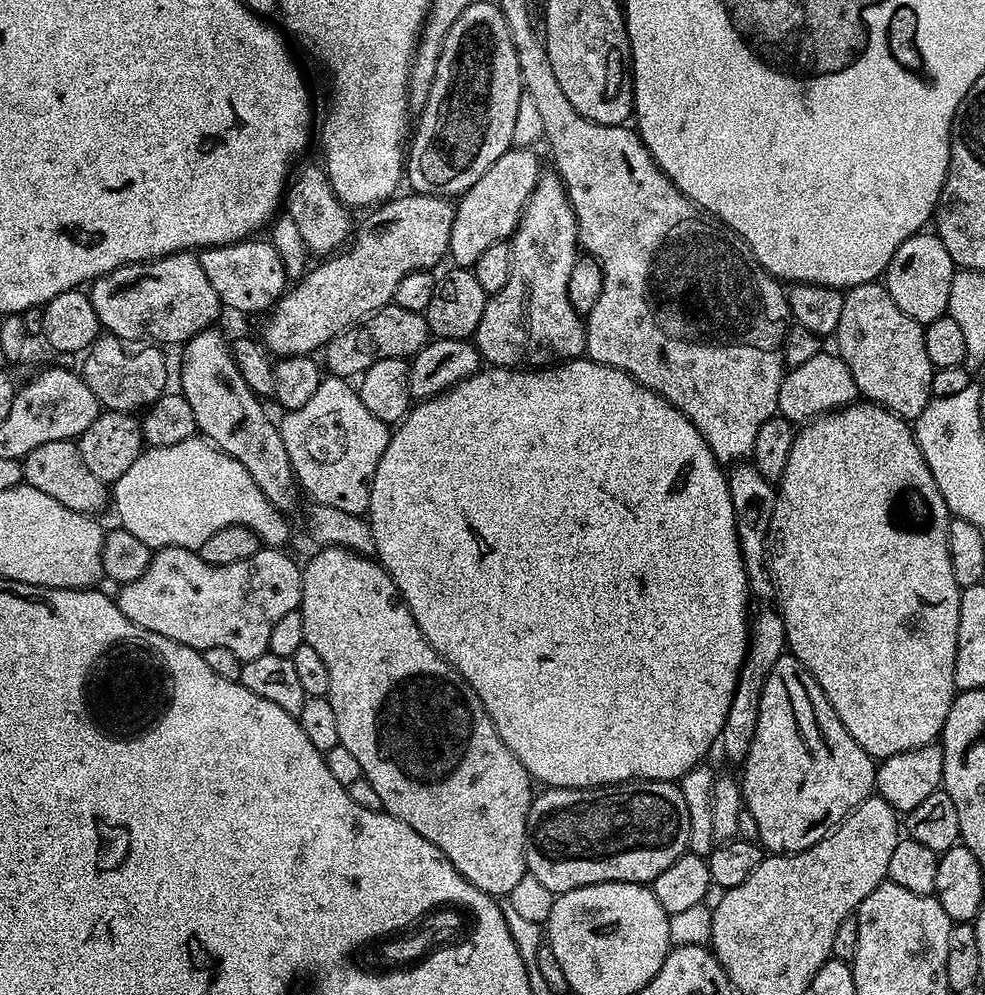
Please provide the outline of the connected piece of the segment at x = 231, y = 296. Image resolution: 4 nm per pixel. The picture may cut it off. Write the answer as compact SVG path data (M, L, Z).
M260 239L239 240L236 244L214 246L199 253L202 271L206 273L210 286L214 286L214 294L218 294L225 309L262 314L271 309L284 295L290 277L286 274L278 250L274 250L271 239Z

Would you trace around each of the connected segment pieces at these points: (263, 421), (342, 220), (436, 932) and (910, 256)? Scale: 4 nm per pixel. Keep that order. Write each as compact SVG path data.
M216 330L199 332L183 345L179 391L186 402L190 402L190 410L194 410L194 422L199 435L230 454L230 458L242 462L242 466L250 470L250 478L254 478L268 501L281 512L291 513L291 508L296 504L298 485L277 421L271 420L264 413L264 408L260 405L263 403L250 390L250 386L246 386L246 378L238 374L229 341L224 341L223 334L214 331Z
M323 167L304 168L300 173L298 172L295 173L294 179L286 188L286 215L294 222L294 226L298 226L298 234L302 234L302 242L307 246L309 253L316 255L317 252L317 257L324 258L335 253L349 239L354 224L353 221L348 221L349 209L334 194L328 181L328 173L324 171Z
M432 900L432 904L424 904L412 920L404 920L404 924L396 924L396 928L388 928L388 932L376 932L376 936L364 936L360 944L352 944L348 952L344 952L344 964L356 972L356 968L396 968L392 976L404 976L404 972L416 972L416 968L424 968L432 956L440 956L440 952L452 952L452 948L464 948L472 936L476 936L476 908L468 904L468 900Z
M921 230L906 238L906 242L902 242L902 246L898 246L892 255L886 269L886 287L902 314L926 326L945 316L948 311L953 271L952 259L950 254L946 254L946 246L942 246L940 237L931 231Z

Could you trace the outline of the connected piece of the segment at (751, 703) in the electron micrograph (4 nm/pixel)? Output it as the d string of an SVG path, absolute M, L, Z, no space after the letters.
M740 462L727 469L728 489L734 506L736 537L740 543L740 554L744 559L744 570L748 575L748 594L750 597L750 615L748 617L748 653L740 667L740 673L730 698L730 710L726 722L720 731L718 748L724 751L728 760L743 761L754 740L754 730L758 724L758 706L760 691L780 656L785 655L784 619L776 603L776 590L766 567L766 549L768 546L768 527L774 514L777 489L751 463Z

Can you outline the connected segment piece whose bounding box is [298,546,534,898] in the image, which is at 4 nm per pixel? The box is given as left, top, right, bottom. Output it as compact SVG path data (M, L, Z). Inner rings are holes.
M321 547L320 552L316 552L308 560L308 565L303 565L300 574L300 607L298 609L302 618L302 634L304 642L314 646L314 651L320 655L322 662L326 662L326 670L330 674L330 690L327 697L330 706L334 706L334 719L338 721L338 738L340 744L354 754L360 767L360 775L363 779L374 786L378 793L378 798L382 798L382 809L389 816L398 818L406 822L426 842L434 842L442 854L452 864L466 882L478 886L487 896L493 898L506 898L518 882L526 874L524 862L524 843L526 842L526 826L528 825L528 811L532 805L534 797L530 794L529 776L526 766L522 766L520 759L511 752L502 742L490 714L482 706L482 702L476 696L474 689L468 687L468 683L440 657L426 642L422 630L418 630L418 622L410 614L410 610L404 604L404 599L400 597L400 592L396 589L396 583L390 578L390 574L375 559L361 556L359 552L351 552L348 548L329 548Z

